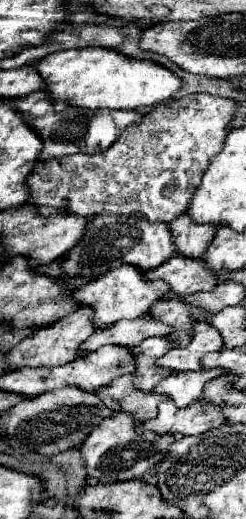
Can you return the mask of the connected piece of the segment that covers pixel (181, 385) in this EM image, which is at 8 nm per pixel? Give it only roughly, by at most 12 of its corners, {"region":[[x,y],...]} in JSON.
{"region":[[223,370],[173,372],[153,392],[183,408],[203,396]]}

